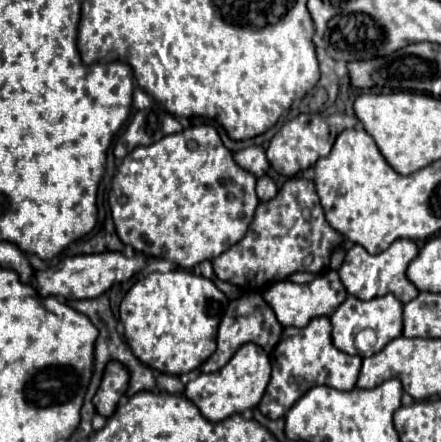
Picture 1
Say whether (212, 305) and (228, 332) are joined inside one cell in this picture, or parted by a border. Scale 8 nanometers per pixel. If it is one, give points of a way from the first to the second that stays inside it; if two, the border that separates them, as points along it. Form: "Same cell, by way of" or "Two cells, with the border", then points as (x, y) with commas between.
Two cells, with the border (199, 372), (200, 367), (213, 355), (213, 352), (215, 352), (216, 350), (218, 327), (220, 326), (223, 316), (225, 315), (229, 300)

